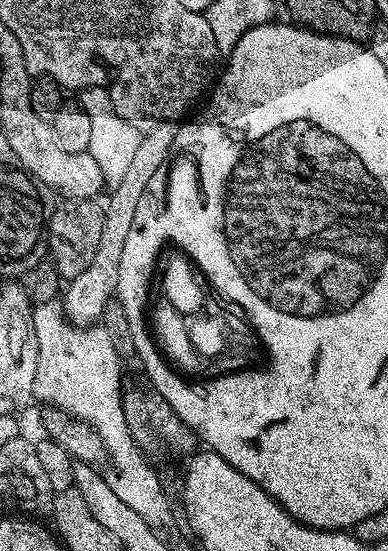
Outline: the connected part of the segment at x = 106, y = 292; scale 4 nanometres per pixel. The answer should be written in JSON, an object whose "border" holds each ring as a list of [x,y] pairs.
{"border":[[[159,123],[143,132],[138,141],[138,149],[130,164],[130,169],[122,176],[118,186],[111,188],[108,203],[103,204],[104,228],[98,240],[98,253],[94,253],[94,261],[90,261],[90,269],[86,273],[78,273],[67,284],[62,295],[62,306],[69,323],[74,327],[93,326],[103,316],[106,305],[113,299],[118,285],[118,264],[122,262],[122,248],[126,246],[126,237],[134,225],[134,213],[138,213],[138,201],[142,201],[142,193],[146,193],[154,181],[154,173],[168,159],[170,145],[174,145],[177,124]]]}

